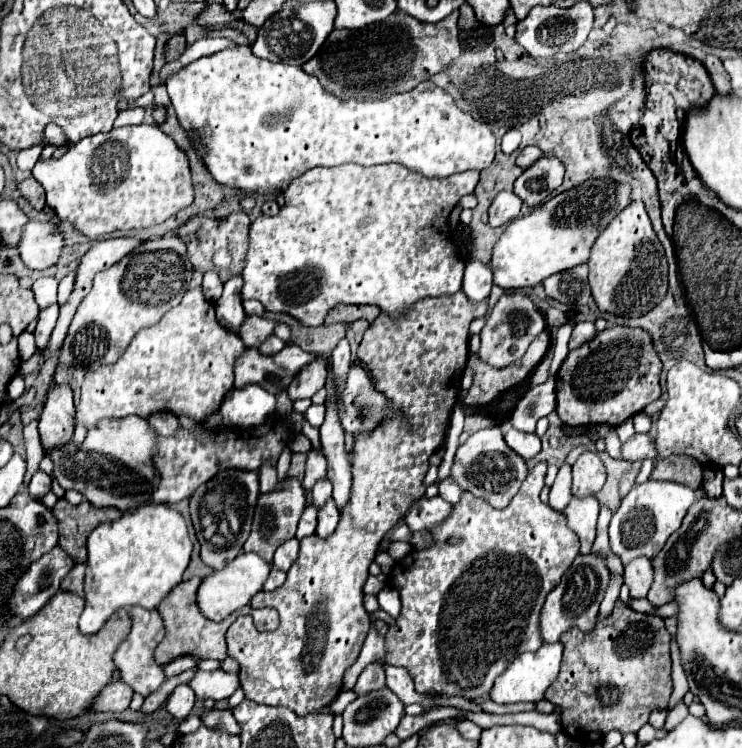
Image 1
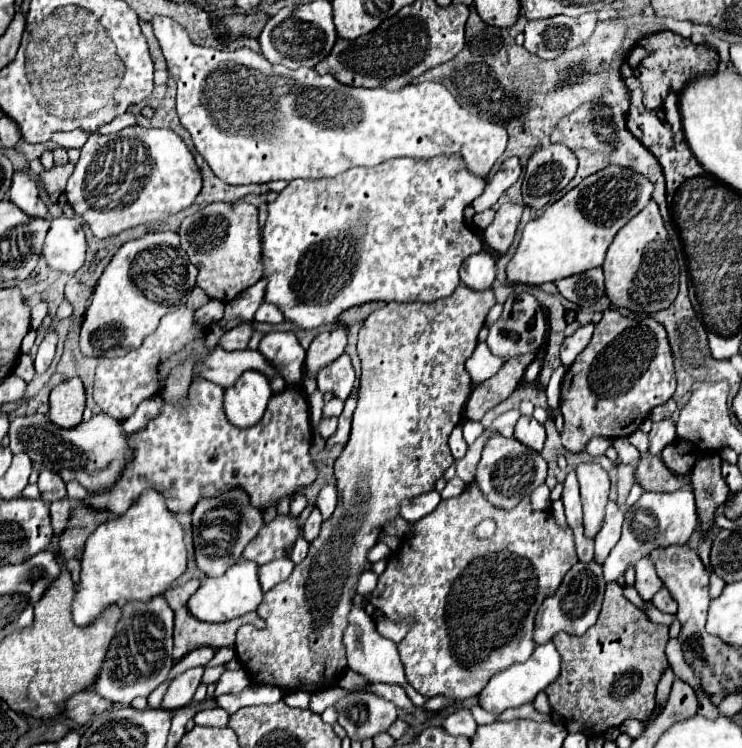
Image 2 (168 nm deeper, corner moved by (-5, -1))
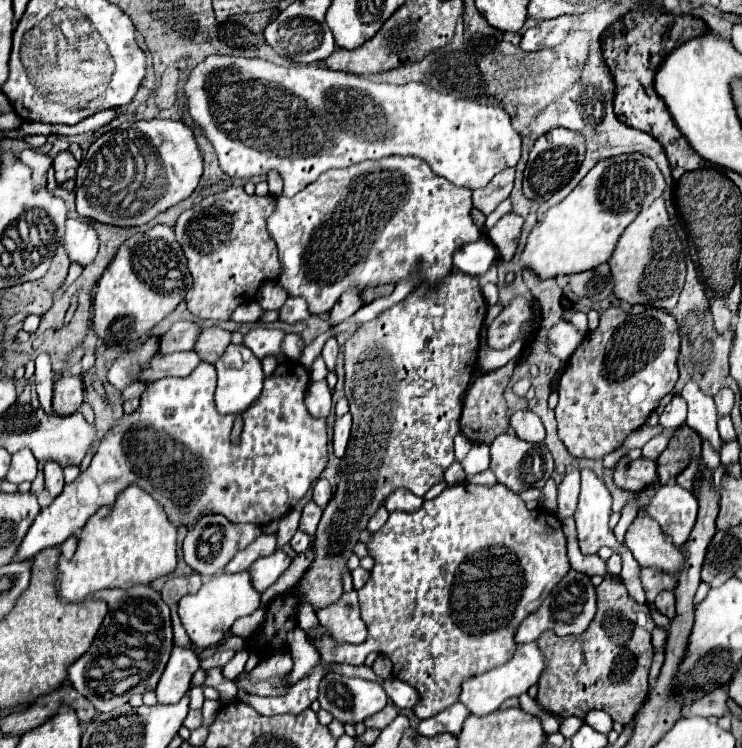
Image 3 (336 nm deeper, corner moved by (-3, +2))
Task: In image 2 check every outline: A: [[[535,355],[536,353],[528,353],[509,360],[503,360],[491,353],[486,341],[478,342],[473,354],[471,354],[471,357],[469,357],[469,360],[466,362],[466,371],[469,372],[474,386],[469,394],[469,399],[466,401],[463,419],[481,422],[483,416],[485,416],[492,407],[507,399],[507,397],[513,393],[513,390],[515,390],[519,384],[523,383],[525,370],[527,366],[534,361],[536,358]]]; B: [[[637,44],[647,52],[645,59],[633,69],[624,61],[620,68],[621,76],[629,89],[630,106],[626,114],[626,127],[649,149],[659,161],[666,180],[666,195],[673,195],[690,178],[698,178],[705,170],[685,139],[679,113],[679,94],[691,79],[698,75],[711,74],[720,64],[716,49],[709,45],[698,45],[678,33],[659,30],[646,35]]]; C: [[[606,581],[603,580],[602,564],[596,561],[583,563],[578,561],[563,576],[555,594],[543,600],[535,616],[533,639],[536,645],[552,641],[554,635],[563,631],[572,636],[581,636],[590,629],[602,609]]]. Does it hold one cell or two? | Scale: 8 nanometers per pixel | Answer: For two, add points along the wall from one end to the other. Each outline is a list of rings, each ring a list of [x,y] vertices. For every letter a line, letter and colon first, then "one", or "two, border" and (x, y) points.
A: two, border (506, 360), (495, 374), (474, 385)
B: one
C: one

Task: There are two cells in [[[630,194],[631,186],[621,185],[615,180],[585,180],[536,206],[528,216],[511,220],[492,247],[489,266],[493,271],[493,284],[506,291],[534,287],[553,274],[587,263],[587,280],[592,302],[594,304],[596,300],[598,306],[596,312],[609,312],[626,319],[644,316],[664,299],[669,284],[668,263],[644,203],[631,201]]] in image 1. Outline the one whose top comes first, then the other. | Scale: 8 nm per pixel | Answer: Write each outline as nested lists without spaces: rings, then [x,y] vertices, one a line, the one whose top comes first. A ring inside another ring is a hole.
[[[590,179],[536,206],[528,216],[511,220],[492,247],[493,284],[514,291],[534,287],[553,274],[587,263],[592,245],[621,210],[630,205],[631,186]]]
[[[630,201],[606,229],[602,230],[592,245],[587,280],[593,304],[596,300],[598,313],[615,314],[627,318],[644,316],[655,308],[668,288],[668,263],[658,235],[654,232],[645,205]]]

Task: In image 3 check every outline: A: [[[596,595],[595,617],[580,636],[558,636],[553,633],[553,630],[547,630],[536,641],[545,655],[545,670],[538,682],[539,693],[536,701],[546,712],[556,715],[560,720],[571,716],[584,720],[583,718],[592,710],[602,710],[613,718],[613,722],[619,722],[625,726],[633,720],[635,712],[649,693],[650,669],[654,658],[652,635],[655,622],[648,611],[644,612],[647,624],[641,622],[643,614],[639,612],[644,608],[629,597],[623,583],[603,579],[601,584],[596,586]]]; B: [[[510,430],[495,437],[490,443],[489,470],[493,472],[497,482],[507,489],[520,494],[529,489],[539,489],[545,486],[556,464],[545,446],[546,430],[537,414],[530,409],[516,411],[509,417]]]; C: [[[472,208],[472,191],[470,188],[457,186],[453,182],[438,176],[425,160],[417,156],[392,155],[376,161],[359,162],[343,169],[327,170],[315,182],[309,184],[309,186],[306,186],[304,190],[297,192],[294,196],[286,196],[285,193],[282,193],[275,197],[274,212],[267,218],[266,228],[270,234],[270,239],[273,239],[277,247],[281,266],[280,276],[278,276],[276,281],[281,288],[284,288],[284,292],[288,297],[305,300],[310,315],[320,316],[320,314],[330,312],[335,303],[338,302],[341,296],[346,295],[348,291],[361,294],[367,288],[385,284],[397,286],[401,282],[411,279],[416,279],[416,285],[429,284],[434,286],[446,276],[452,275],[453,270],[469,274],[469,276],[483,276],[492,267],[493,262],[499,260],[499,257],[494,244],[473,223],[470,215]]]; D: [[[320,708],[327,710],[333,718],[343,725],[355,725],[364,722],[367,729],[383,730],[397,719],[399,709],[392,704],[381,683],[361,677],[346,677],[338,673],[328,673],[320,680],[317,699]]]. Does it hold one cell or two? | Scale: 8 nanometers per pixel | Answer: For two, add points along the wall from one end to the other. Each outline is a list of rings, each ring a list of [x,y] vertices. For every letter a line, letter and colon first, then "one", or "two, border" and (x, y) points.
A: one
B: two, border (510, 430), (526, 441), (543, 443)
C: two, border (483, 235), (466, 243), (453, 253), (452, 263), (454, 269)
D: two, border (391, 702), (377, 712), (364, 721)

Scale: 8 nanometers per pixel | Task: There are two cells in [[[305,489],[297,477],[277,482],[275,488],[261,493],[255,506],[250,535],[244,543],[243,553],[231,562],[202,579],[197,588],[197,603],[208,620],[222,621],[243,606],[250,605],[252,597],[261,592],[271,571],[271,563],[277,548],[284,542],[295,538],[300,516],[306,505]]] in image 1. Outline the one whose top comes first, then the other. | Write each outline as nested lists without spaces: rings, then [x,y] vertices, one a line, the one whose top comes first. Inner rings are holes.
[[[297,477],[288,478],[284,482],[277,482],[275,488],[261,493],[255,506],[250,535],[244,543],[243,553],[256,553],[263,560],[272,563],[274,553],[284,542],[295,538],[300,516],[306,505],[305,489]]]
[[[240,553],[231,562],[202,579],[197,588],[197,603],[208,620],[222,621],[243,606],[250,605],[252,597],[261,592],[271,571],[271,563],[256,553]]]

